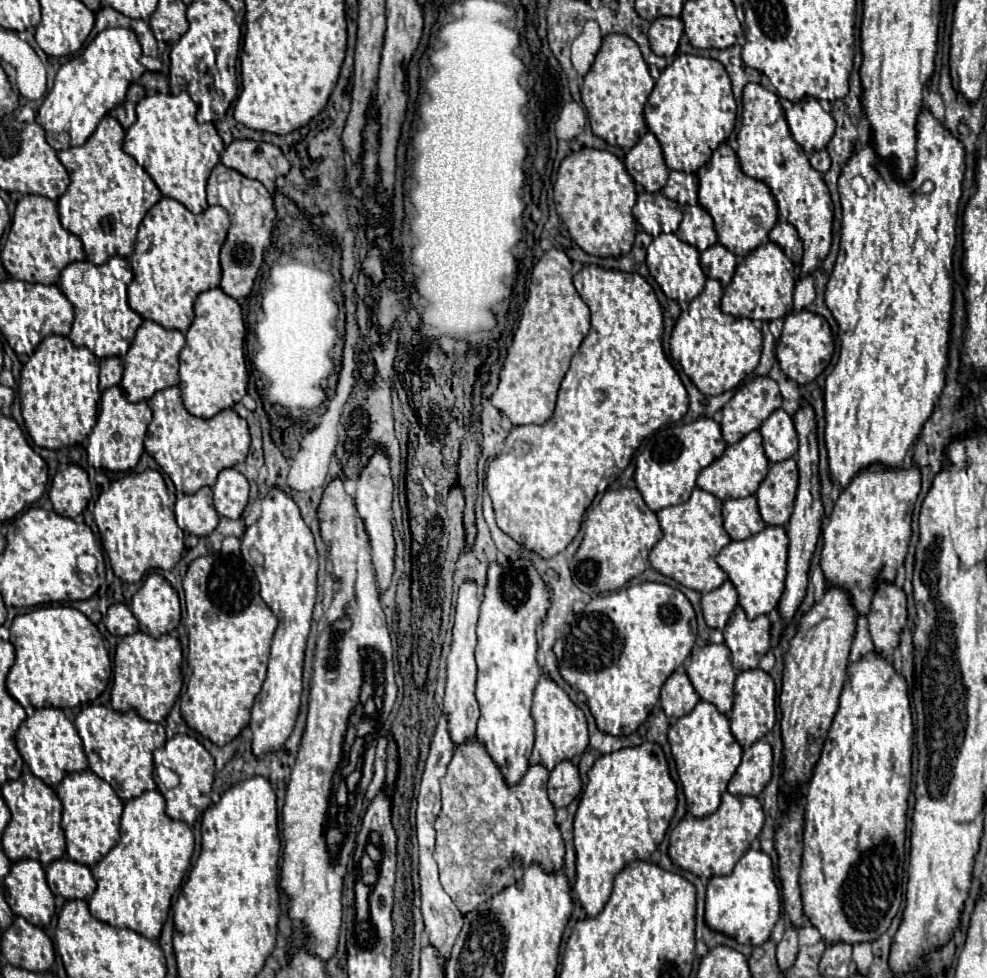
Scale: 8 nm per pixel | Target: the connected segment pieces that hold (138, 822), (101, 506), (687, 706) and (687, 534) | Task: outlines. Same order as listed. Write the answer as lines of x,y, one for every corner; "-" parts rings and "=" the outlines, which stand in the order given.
157,789
143,791
139,797
127,801
121,815
121,841
91,867
91,873
97,881
97,889
89,899
89,911
93,913
93,917
113,927
129,927
143,937
157,939
167,919
171,897
183,883
185,871
191,865
193,843
195,839
191,827
185,821
175,821
165,813
165,799
=
153,469
129,473
109,485
95,503
95,523
99,527
103,549
111,561
113,573
127,581
139,581
149,569
173,569
185,551
184,531
175,523
176,496
=
675,671
661,687
659,703
669,719
683,717
685,713
689,713
693,709
693,705
697,705
697,701
699,701
699,695
695,693
685,671
681,671
681,673
=
695,487
689,501
661,509
657,517
663,529
663,537
661,541
655,543
655,547
649,553
651,567
699,593
709,593
717,589
727,579
727,575
715,563
715,557
731,541
727,531
723,529
721,507
723,507
721,499

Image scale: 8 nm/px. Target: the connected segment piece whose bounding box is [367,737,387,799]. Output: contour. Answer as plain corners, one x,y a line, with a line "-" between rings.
381,737
379,743
377,743
377,757
375,757
375,773
373,773
373,779
369,783
369,789
367,789
367,797
369,799
375,799
375,795
383,789
385,785
385,761
387,761
387,753
385,753
385,747
387,747
387,739

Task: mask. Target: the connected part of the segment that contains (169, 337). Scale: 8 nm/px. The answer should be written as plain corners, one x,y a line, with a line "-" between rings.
145,319
141,327
137,329
137,335
125,355
125,369
123,369
123,379
121,387
127,393
127,399
137,403
137,401
147,401
151,399
157,391
173,387
179,383
179,353
185,345
185,337
177,329
165,329
159,323

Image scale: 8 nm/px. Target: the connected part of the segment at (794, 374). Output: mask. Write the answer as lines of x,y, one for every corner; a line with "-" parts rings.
803,309
797,313
789,313
785,317
785,325
783,325
779,345
775,349
775,357
779,361
781,371
789,379
803,385
803,383
813,381
829,365
833,349
835,349
835,345
833,345
833,335
831,335
831,327
829,327
827,319

